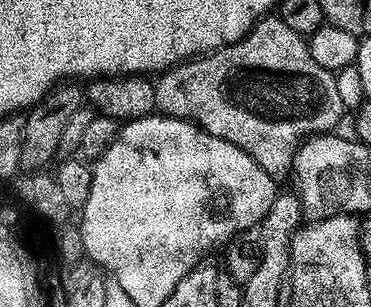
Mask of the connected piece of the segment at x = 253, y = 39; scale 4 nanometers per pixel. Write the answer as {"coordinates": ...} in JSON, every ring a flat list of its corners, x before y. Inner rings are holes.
{"coordinates":[[265,16,257,21,251,32,242,40,238,40,229,46,221,46,220,49,213,50,203,56,189,58,187,62,179,62,177,66,169,66,167,70,163,71,155,79,156,110,162,114,169,114,171,118,181,118,187,122,195,122,208,134,218,136,222,140,242,148,242,152,254,156,254,160,258,160,258,164,262,164,262,168,270,177,283,180,287,174,289,177,293,173,296,152,306,138,316,134,327,134,337,129,336,125,339,124,340,117,344,114,344,98,340,95,340,86,336,83,336,78,337,75,333,71,322,68,322,64,317,64,314,56,310,56,310,48,305,35,294,32,294,28,288,27,278,16]]}

